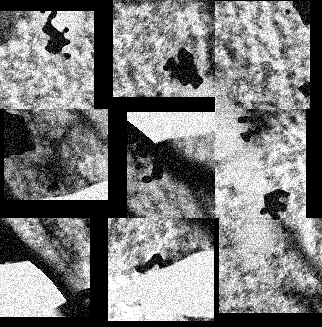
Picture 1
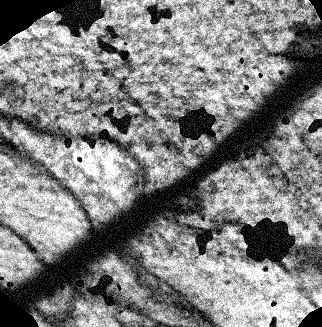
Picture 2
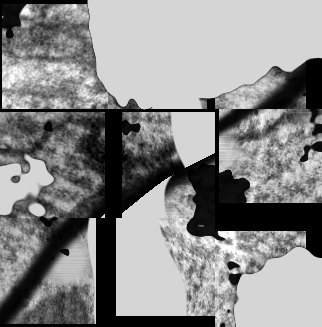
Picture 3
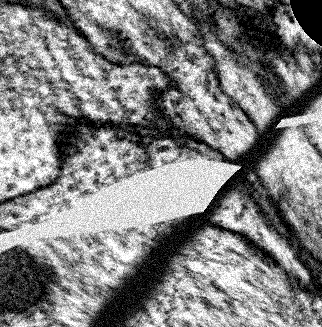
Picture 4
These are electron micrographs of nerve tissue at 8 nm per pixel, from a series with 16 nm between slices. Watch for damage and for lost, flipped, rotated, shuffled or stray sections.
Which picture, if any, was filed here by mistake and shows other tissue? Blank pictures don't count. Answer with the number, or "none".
none

